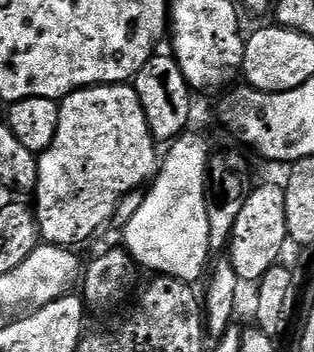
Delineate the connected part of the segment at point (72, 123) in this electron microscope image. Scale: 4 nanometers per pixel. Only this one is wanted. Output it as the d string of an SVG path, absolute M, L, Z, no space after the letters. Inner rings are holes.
M103 83L97 87L83 87L82 90L74 91L71 95L67 95L65 99L61 100L58 103L58 109L59 125L55 131L55 137L51 141L50 146L37 156L38 185L36 196L38 195L38 203L36 202L36 214L38 216L38 230L41 238L47 244L69 249L69 247L76 246L77 243L88 242L105 223L109 224L113 220L122 198L128 193L145 188L153 180L154 176L158 174L160 166L160 151L158 155L160 147L155 140L154 134L148 129L148 121L144 117L144 109L140 105L140 97L130 83Z

